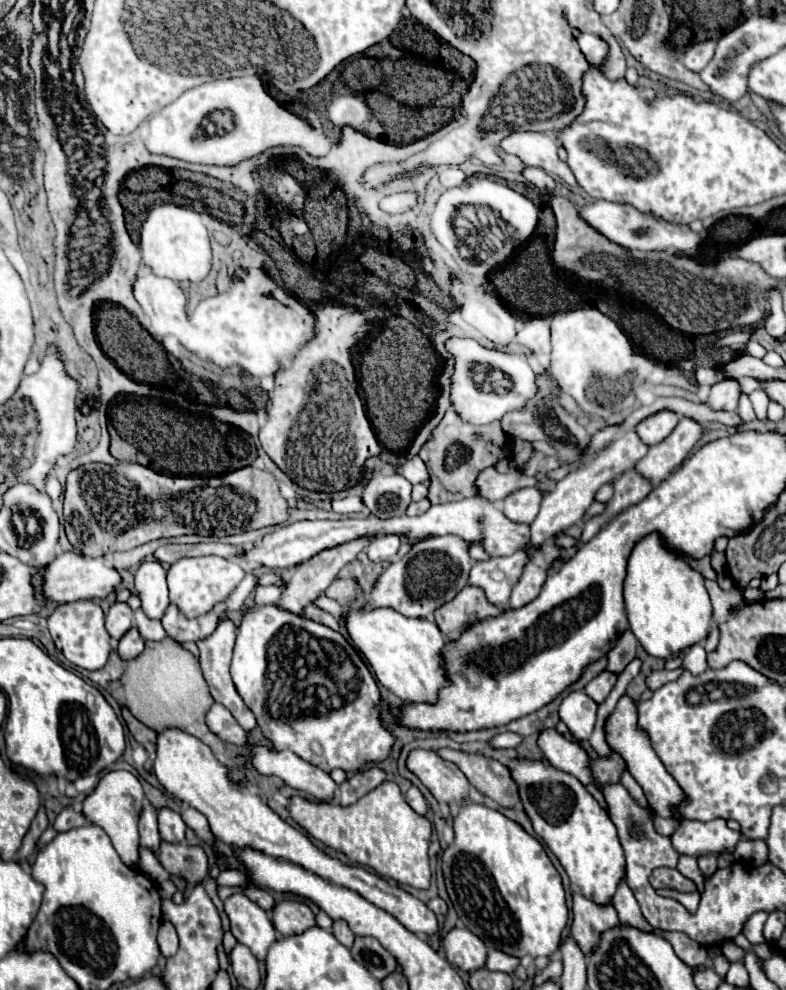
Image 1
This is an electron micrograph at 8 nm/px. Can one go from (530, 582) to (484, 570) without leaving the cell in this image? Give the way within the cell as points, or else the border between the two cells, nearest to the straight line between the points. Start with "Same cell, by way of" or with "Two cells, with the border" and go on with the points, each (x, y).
Two cells, with the border (508, 606), (513, 587), (520, 581), (521, 575), (523, 574), (523, 569), (526, 567), (526, 564), (528, 564), (528, 562), (531, 562), (533, 559)

